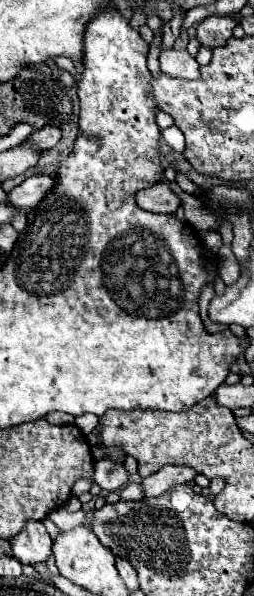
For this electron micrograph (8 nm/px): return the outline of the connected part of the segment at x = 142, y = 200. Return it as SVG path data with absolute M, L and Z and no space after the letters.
M159 182L153 188L141 190L137 194L137 206L157 214L175 214L179 204L181 204L179 196L165 182Z

